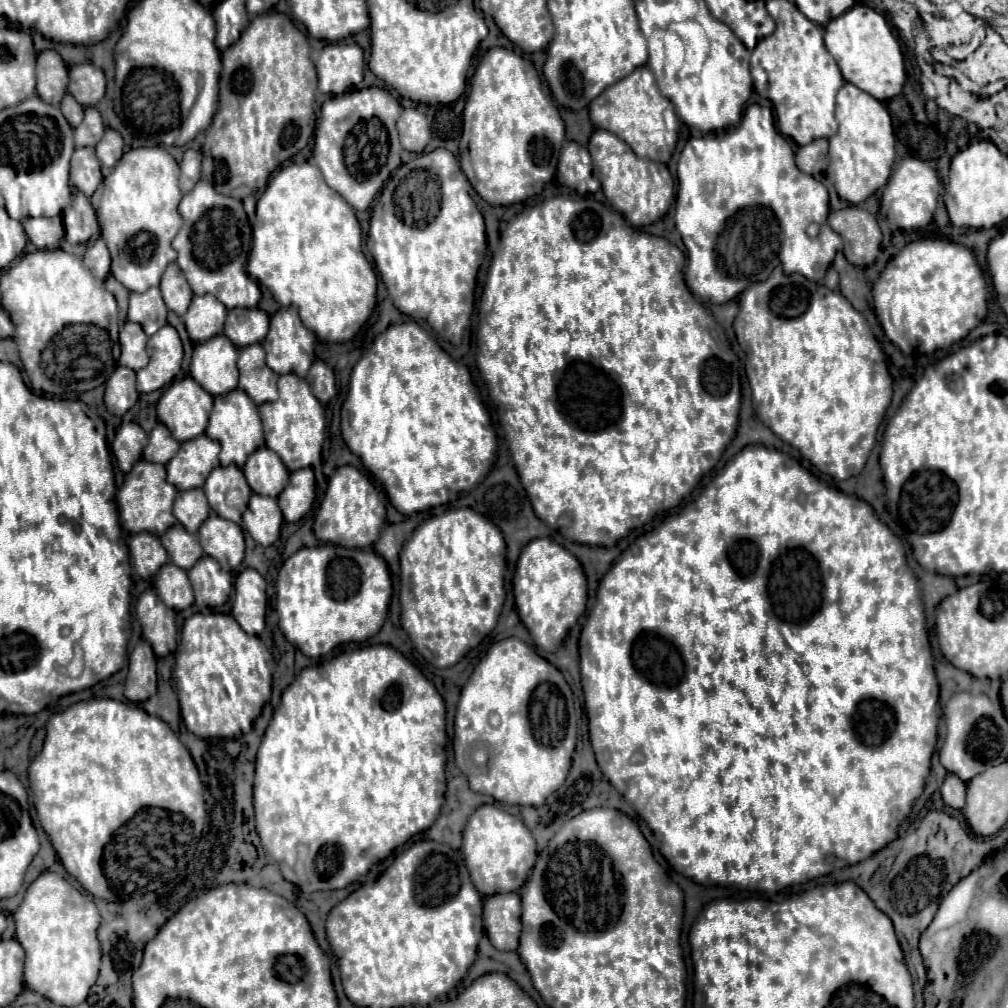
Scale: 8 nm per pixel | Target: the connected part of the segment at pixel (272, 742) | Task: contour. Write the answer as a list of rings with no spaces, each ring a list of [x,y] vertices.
[[[386,644],[364,646],[352,652],[342,652],[320,666],[300,670],[294,682],[282,692],[280,706],[264,732],[262,744],[256,758],[256,780],[254,780],[253,806],[256,808],[256,832],[262,840],[264,850],[280,866],[282,876],[296,884],[314,890],[338,890],[356,882],[376,862],[384,860],[394,848],[402,846],[410,836],[424,832],[438,818],[445,801],[446,792],[446,746],[449,737],[446,732],[446,708],[442,696],[396,648]]]

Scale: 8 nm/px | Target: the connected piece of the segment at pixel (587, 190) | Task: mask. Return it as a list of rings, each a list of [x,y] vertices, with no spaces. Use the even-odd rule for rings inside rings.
[[[578,142],[564,144],[558,164],[558,180],[582,196],[594,194],[600,188],[600,180],[594,172],[590,154]]]

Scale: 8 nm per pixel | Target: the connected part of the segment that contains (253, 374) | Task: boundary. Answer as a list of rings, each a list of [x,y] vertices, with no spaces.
[[[252,344],[240,350],[238,356],[240,382],[238,388],[244,390],[256,404],[272,402],[278,398],[278,374],[264,364],[264,348],[260,344]]]

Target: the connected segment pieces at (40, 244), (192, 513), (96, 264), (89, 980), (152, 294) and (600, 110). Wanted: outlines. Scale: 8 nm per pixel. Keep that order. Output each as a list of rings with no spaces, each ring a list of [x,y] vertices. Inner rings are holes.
[[[54,216],[54,218],[26,218],[26,220],[22,220],[22,224],[24,224],[24,230],[26,230],[30,242],[40,250],[56,246],[64,236],[64,226],[62,226],[60,216]]]
[[[194,488],[194,490],[178,492],[174,500],[174,516],[188,532],[196,534],[200,524],[208,518],[208,514],[210,514],[210,508],[208,508],[204,490]]]
[[[98,238],[94,244],[88,246],[88,250],[84,254],[84,264],[100,280],[104,280],[110,274],[110,252],[102,238]]]
[[[42,872],[26,890],[26,896],[14,912],[16,940],[26,952],[24,960],[24,984],[28,990],[38,992],[60,1006],[76,1006],[86,1000],[90,986],[96,982],[100,968],[100,942],[96,930],[100,926],[100,914],[92,900],[82,896],[70,882],[54,872]]]
[[[150,288],[142,294],[130,294],[128,320],[140,324],[148,336],[158,332],[166,324],[166,312],[168,310],[158,288]]]
[[[646,66],[636,68],[630,76],[608,86],[596,100],[592,100],[588,110],[594,126],[620,136],[636,156],[664,164],[670,160],[678,140],[678,120],[672,116],[672,104],[660,94],[654,74]]]

